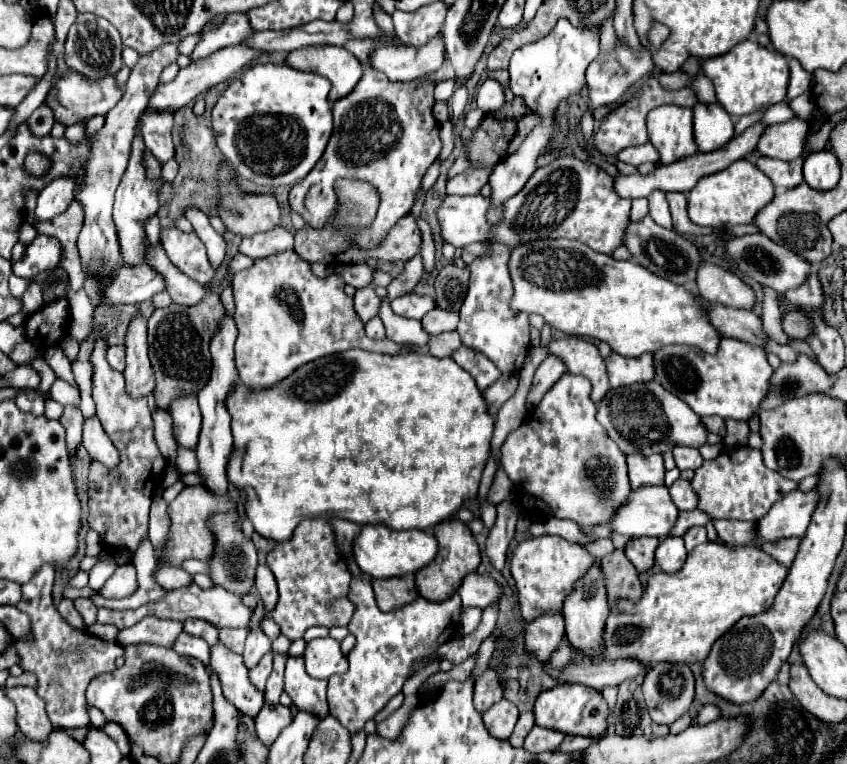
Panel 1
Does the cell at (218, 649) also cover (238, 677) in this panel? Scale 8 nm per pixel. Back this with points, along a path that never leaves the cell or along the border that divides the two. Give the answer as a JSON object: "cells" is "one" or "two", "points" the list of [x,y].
{"cells":"one","points":[[226,664]]}

